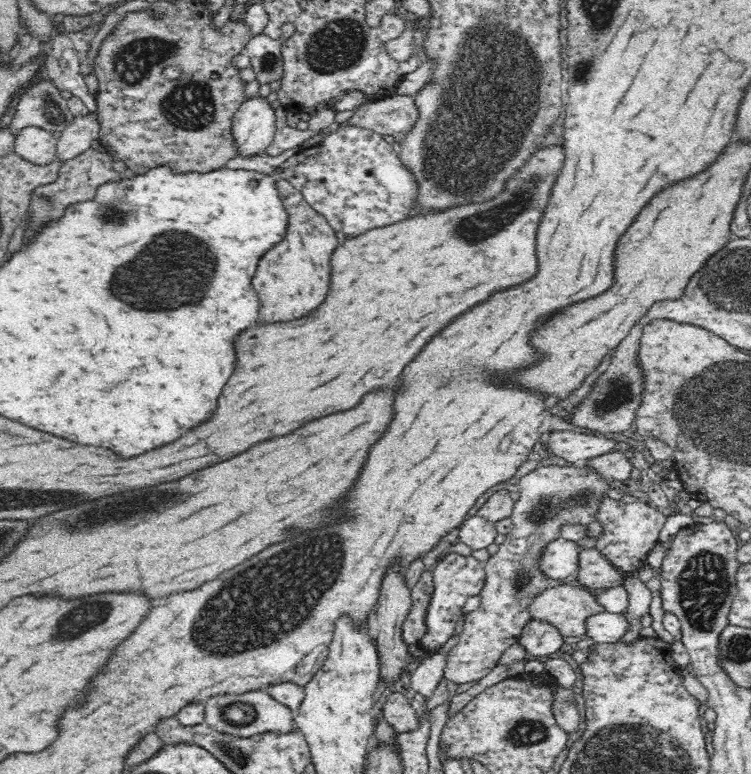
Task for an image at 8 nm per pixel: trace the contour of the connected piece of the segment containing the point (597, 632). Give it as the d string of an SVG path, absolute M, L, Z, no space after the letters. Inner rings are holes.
M602 611L587 616L584 628L590 642L616 642L626 632L627 620L623 614Z

